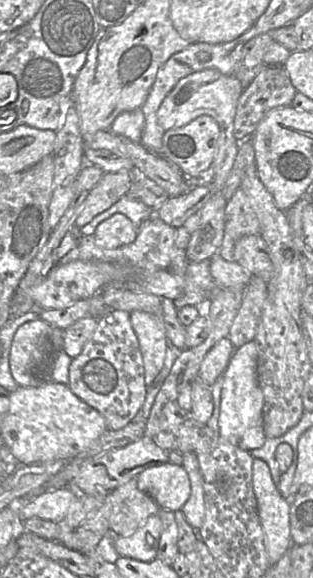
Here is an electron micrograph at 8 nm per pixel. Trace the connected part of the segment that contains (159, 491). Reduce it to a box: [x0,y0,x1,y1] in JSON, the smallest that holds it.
[136,463,191,510]

